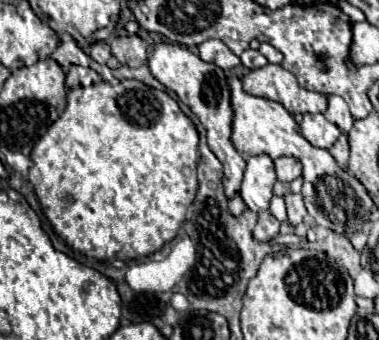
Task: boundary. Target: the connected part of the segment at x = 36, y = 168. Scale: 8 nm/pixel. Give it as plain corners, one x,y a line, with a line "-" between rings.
79,65
71,66
66,73
65,79
67,93
67,107
61,113
61,117
49,127
49,131
37,141
37,145
31,151
31,159
33,159
33,167
29,169
29,181
35,187
37,199
43,207
45,217
51,221
53,229
77,251
81,251
87,257
93,259
121,259
121,261
133,261
139,259
143,255
151,255
155,251
159,251
165,243
173,241
177,231
183,225
185,219
185,211
187,207
193,203
195,193
197,193
197,161
199,161
199,133
193,125
193,121
181,111
181,107
177,105
175,99
171,99
165,91
157,91
147,87
141,81
121,81
123,91
119,89
119,93
104,81
101,76
89,67

